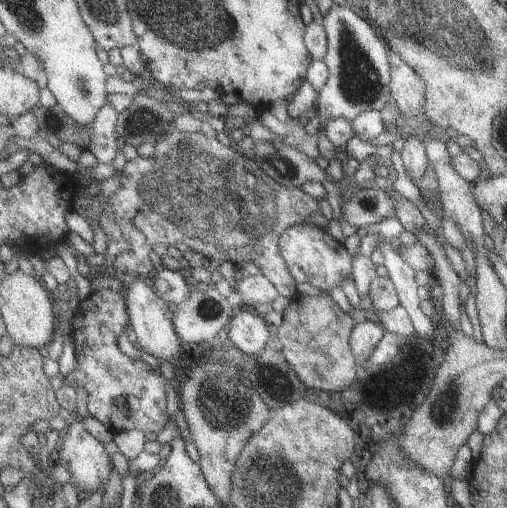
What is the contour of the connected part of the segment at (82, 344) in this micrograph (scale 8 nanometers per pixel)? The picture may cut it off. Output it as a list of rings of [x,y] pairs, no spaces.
[[[104,286],[92,293],[86,300],[74,307],[76,316],[71,322],[71,337],[76,345],[77,368],[64,378],[64,384],[75,388],[83,387],[89,395],[88,409],[91,415],[100,420],[111,433],[141,429],[147,433],[161,433],[171,417],[167,413],[167,378],[161,371],[154,371],[153,367],[144,359],[125,354],[120,347],[120,336],[126,332],[129,319],[128,301],[123,292],[115,291]]]

